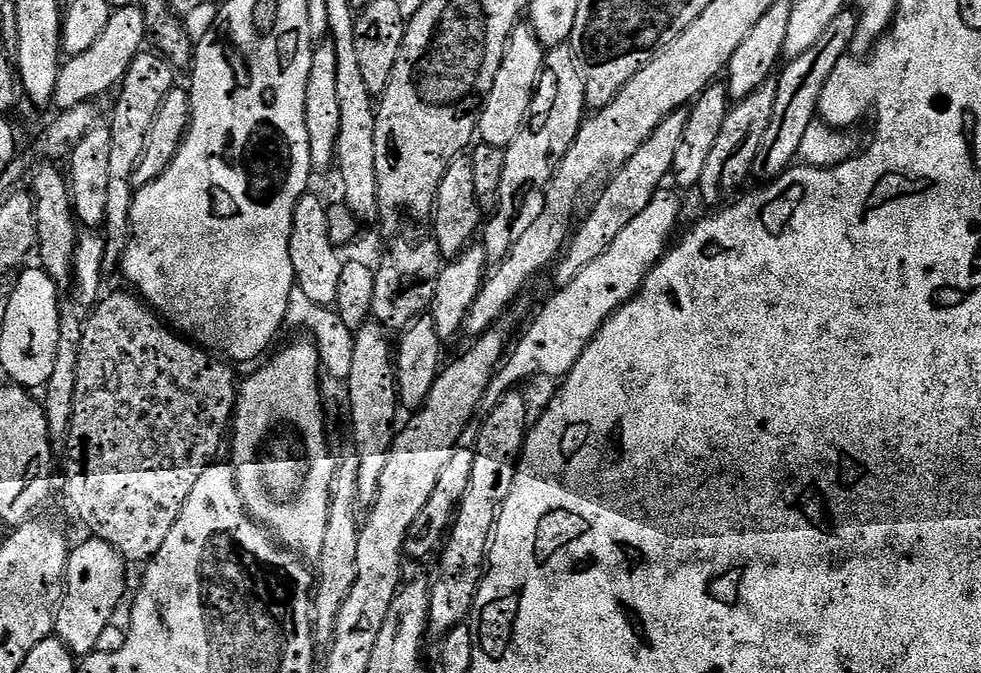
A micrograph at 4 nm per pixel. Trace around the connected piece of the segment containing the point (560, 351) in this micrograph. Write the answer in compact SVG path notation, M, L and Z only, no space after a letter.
M662 187L651 196L644 210L614 238L614 243L582 270L569 286L559 288L543 306L520 343L513 345L509 356L496 372L476 407L476 418L466 426L459 438L459 448L473 449L486 417L498 406L505 394L515 389L524 378L539 370L546 376L563 379L577 364L586 346L604 322L637 295L653 266L668 250L680 220L680 198L669 187Z

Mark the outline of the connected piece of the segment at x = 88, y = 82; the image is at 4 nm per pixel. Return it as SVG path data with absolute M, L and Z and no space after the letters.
M134 2L125 8L115 9L98 42L94 42L94 46L90 46L86 54L69 56L61 63L55 107L60 110L73 108L79 104L97 101L98 96L106 95L111 88L113 91L123 80L126 70L130 70L130 62L145 47L149 36L148 13L139 3Z

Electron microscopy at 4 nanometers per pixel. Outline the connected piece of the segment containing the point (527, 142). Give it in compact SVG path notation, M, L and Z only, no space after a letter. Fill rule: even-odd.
M575 43L553 44L545 51L544 69L536 83L536 93L530 102L530 110L518 138L504 149L504 170L500 200L492 216L487 217L482 232L483 243L489 257L499 262L538 222L538 214L544 209L544 194L548 183L554 178L566 150L575 142L576 135L586 119L588 99L586 98L586 78L588 73Z

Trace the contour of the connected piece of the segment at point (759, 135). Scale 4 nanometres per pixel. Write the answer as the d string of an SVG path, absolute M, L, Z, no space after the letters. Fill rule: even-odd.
M775 79L767 80L761 88L754 90L754 94L735 101L729 107L726 122L722 124L722 130L718 133L718 142L714 142L714 151L710 153L710 158L706 162L706 170L702 170L702 178L698 185L698 193L700 192L701 198L706 203L716 204L712 206L727 205L745 187L743 184L747 182L748 175L750 177L753 175L756 159L766 142L766 130L770 130L770 122L774 118L774 102L778 98L776 86Z

